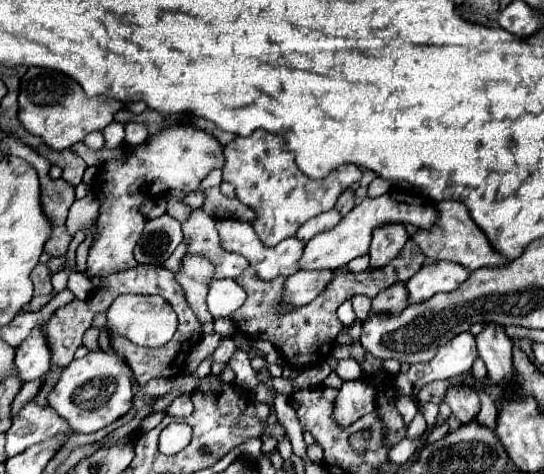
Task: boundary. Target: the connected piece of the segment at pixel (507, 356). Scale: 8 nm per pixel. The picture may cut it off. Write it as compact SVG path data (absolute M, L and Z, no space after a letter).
M486 325L486 329L476 335L478 355L486 363L488 381L492 385L502 385L512 375L512 341L506 337L500 325Z

